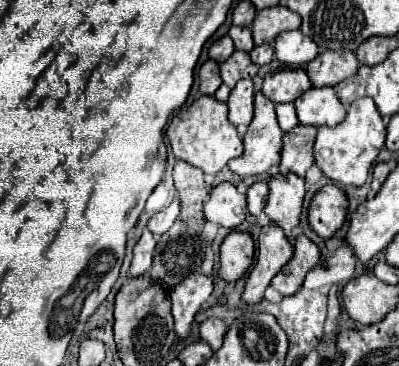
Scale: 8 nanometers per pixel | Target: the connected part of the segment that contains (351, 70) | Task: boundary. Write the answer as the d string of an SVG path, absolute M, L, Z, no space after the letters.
M323 52L307 64L307 76L315 88L337 86L341 80L355 76L359 62L353 52Z

